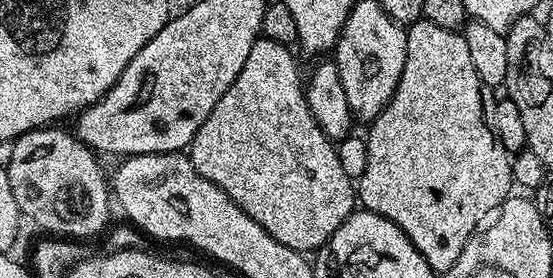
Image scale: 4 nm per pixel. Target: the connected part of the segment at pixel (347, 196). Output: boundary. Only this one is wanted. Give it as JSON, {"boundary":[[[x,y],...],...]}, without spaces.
{"boundary":[[[266,38],[256,39],[253,50],[249,50],[249,58],[245,58],[245,66],[241,70],[241,74],[237,74],[233,86],[229,86],[229,90],[225,90],[221,102],[217,102],[217,106],[213,106],[213,114],[209,114],[209,118],[205,118],[201,130],[197,130],[197,134],[191,139],[189,159],[191,165],[197,170],[197,174],[201,174],[201,178],[207,178],[218,188],[225,190],[225,194],[229,194],[229,198],[233,198],[233,202],[237,202],[237,206],[241,206],[241,210],[245,210],[245,214],[249,214],[249,218],[253,218],[253,222],[257,222],[270,236],[277,238],[277,242],[298,252],[311,254],[322,248],[324,242],[351,217],[352,212],[356,211],[357,188],[353,180],[347,177],[347,172],[343,169],[338,154],[335,153],[336,145],[321,130],[321,126],[317,126],[317,122],[309,110],[305,91],[305,76],[304,73],[299,73],[299,64],[295,61],[295,56],[291,51],[292,49],[288,45],[278,44]]]}

